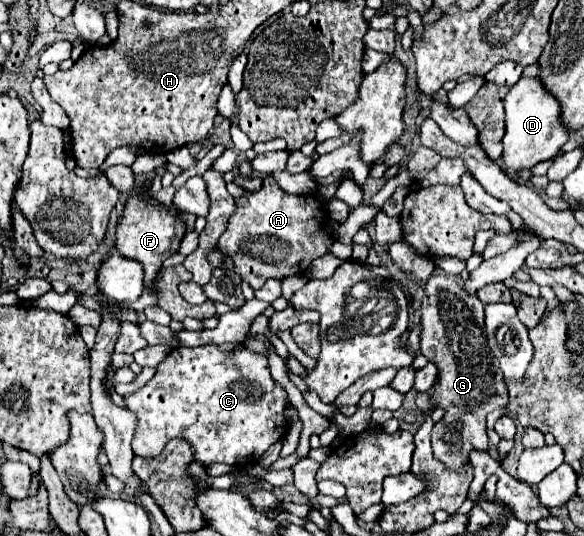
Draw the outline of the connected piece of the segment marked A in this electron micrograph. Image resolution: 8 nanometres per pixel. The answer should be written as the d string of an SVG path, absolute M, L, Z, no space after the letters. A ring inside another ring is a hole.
M266 176L262 182L262 188L258 192L250 192L246 190L244 196L236 198L236 210L228 220L228 228L224 230L224 234L218 240L218 248L232 256L234 260L234 268L236 272L242 276L244 282L248 282L252 288L262 288L262 284L268 278L286 278L286 276L294 276L294 274L304 274L310 266L312 260L324 256L330 248L330 244L334 242L334 236L324 232L322 226L324 222L328 222L328 214L324 204L316 198L316 196L292 196L286 194L272 176Z

